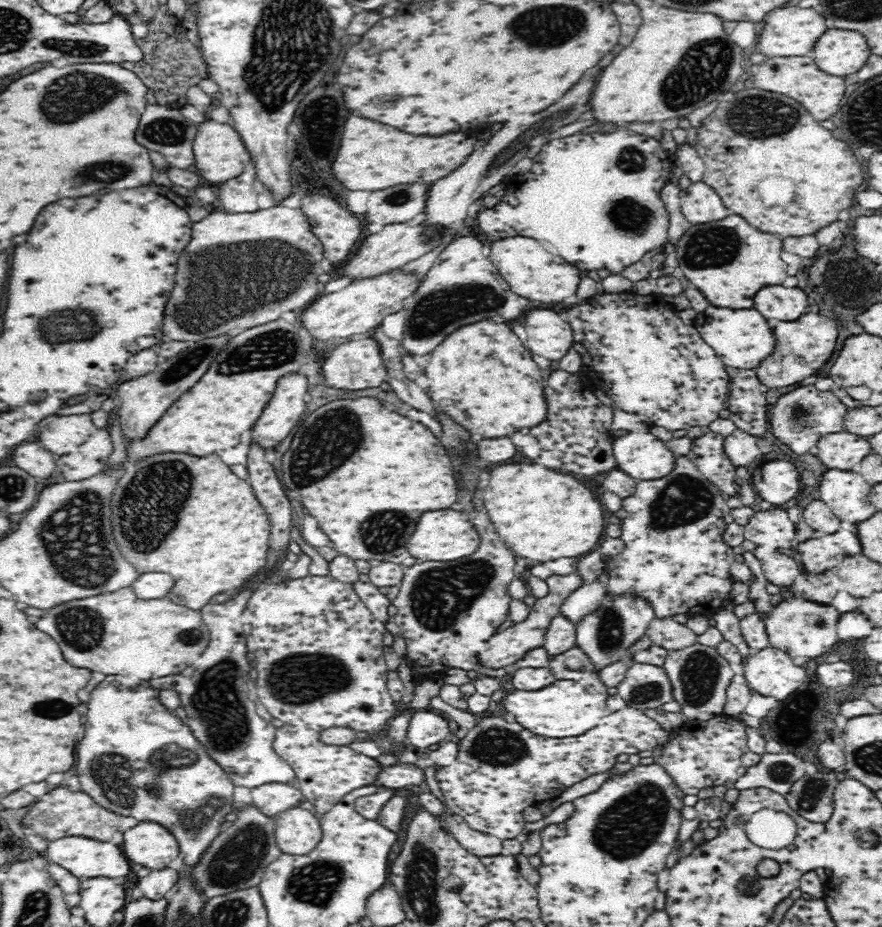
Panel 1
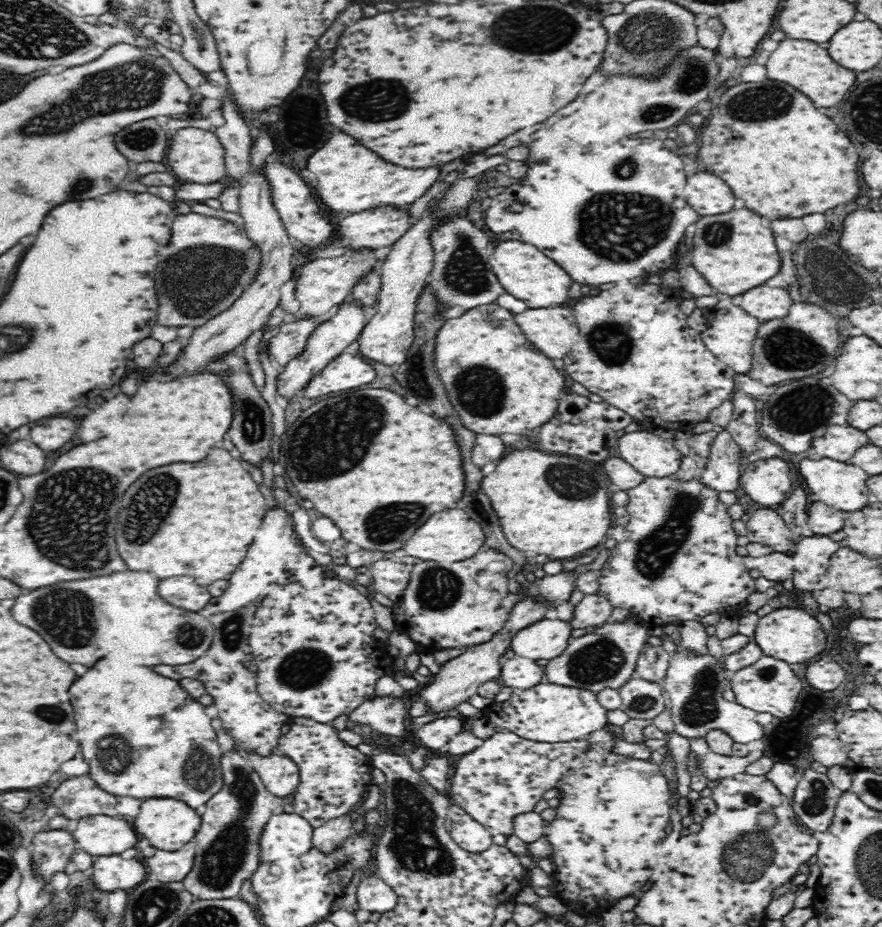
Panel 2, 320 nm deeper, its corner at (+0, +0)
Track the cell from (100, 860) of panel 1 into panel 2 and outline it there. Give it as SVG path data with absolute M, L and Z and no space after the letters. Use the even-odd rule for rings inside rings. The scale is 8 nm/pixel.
M93 815L79 819L73 834L77 846L94 857L122 854L128 848L135 848L139 837L132 820L107 815Z

